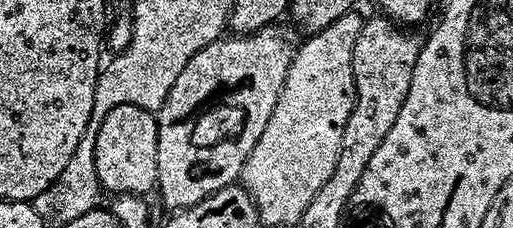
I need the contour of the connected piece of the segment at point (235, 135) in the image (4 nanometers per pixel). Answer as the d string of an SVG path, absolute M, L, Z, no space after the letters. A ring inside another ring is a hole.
M266 24L257 32L233 34L230 40L218 38L203 46L185 63L175 86L167 94L163 106L157 109L157 183L161 200L169 210L180 210L203 202L211 194L234 183L245 169L255 142L263 134L275 102L283 90L287 70L293 61L295 43L289 32L277 24Z

